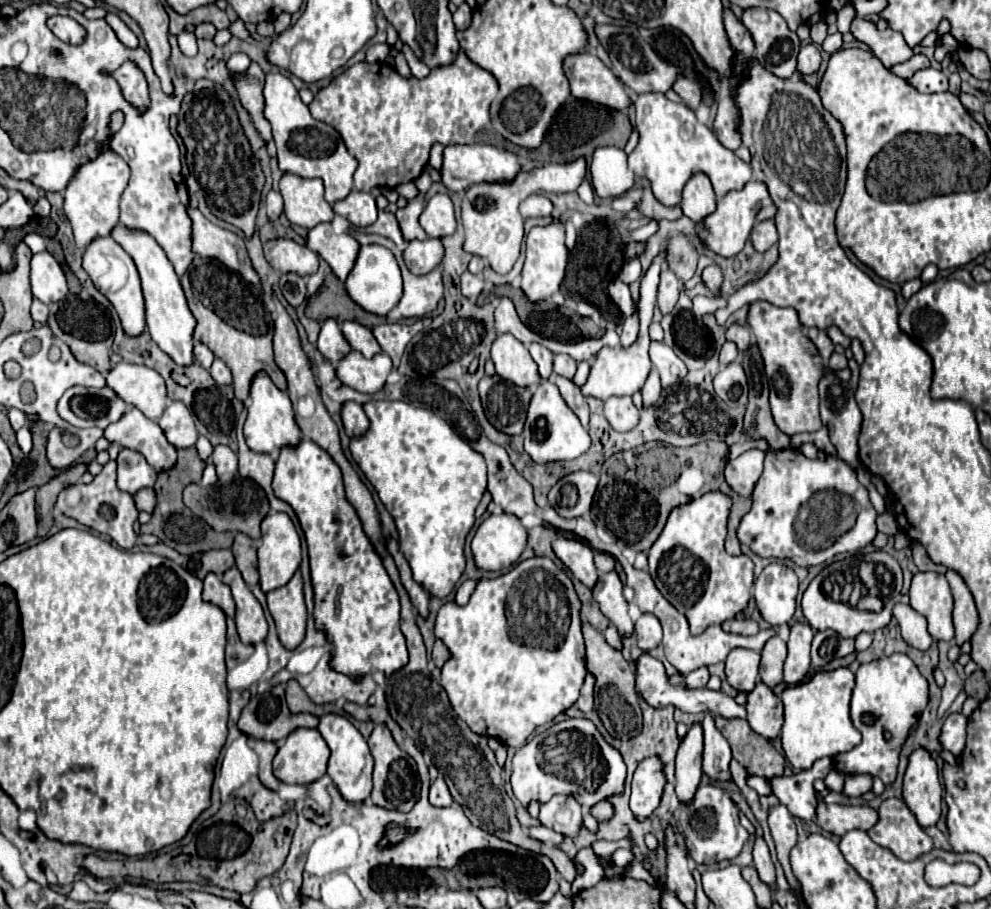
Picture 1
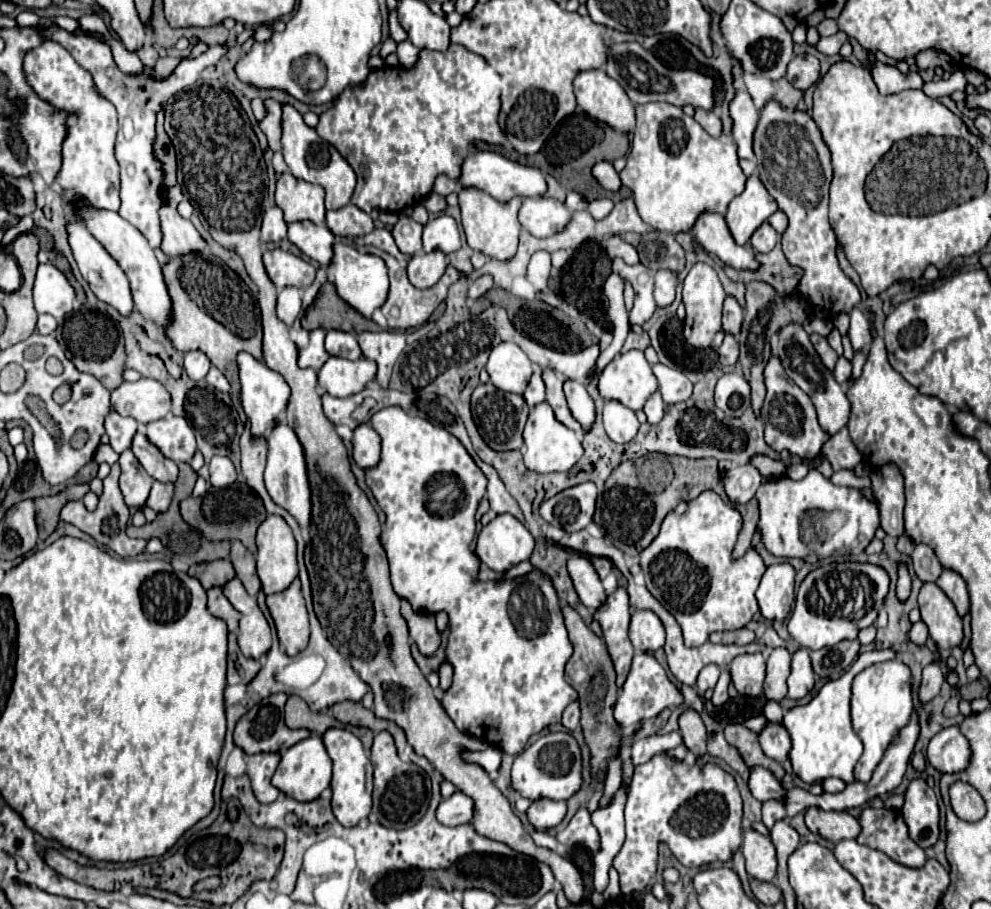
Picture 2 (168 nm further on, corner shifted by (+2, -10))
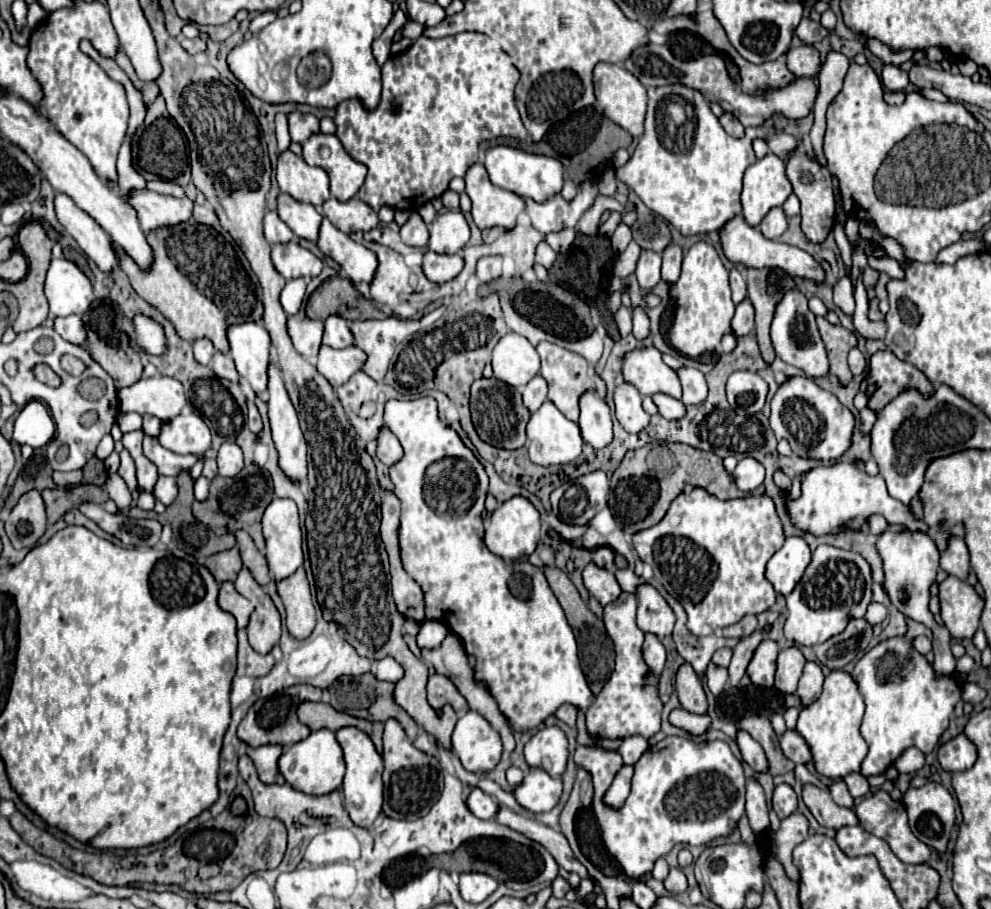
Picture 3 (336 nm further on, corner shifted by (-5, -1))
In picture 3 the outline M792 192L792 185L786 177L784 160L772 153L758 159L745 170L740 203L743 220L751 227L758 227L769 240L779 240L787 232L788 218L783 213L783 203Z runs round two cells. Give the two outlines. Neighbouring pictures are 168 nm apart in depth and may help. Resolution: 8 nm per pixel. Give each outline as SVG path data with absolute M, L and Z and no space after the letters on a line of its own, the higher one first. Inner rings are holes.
M772 153L745 170L740 203L743 220L758 227L770 209L782 207L792 192L784 160Z
M775 207L770 209L766 217L763 218L758 229L761 230L761 234L769 240L779 240L779 237L783 236L783 233L787 232L788 218L783 213L782 207Z

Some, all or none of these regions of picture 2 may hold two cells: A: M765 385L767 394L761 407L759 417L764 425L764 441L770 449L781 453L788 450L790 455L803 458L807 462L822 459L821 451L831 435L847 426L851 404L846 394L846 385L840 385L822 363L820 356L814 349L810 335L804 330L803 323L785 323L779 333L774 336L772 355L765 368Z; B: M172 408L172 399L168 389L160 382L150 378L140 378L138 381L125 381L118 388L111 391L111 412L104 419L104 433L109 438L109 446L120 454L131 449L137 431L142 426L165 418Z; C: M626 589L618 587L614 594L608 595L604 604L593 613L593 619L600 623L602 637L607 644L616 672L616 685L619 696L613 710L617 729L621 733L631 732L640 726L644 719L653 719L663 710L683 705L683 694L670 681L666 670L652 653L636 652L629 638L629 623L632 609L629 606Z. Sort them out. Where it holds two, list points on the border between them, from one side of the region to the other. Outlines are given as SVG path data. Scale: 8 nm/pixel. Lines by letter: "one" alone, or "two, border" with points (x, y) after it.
A: two, border (772, 354), (778, 358), (784, 372), (808, 396), (815, 409), (817, 422), (831, 434)
B: two, border (111, 409), (122, 415), (132, 417), (141, 426)
C: two, border (636, 652), (632, 656), (628, 673), (620, 689)

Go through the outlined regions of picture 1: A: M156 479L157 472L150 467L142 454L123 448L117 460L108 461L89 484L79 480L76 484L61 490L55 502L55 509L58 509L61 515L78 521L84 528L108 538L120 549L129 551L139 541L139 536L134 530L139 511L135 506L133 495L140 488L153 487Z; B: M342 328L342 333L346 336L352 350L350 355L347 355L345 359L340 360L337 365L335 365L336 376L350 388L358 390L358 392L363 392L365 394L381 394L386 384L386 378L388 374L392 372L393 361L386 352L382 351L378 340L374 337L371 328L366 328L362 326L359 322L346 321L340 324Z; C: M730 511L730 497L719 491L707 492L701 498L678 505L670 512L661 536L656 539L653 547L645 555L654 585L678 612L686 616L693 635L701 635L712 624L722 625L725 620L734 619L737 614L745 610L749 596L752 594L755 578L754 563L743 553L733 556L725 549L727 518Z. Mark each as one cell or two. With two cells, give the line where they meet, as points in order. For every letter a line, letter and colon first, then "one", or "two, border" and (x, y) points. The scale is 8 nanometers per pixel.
A: two, border (115, 460), (115, 483), (120, 489), (132, 495)
B: two, border (352, 350), (356, 349), (366, 357), (371, 357), (382, 351)
C: one

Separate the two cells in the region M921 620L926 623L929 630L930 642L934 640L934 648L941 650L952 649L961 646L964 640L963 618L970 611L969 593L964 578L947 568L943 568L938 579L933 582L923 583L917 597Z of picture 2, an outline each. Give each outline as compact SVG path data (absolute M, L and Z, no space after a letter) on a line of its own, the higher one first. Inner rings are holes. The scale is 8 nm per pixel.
M943 568L935 583L952 600L960 617L964 617L970 611L967 584L958 572Z
M926 582L923 583L922 588L917 597L918 607L921 613L921 620L926 623L926 627L929 630L930 642L934 640L934 648L939 648L941 650L952 649L955 646L961 646L964 640L963 628L963 618L956 610L956 606L946 593L936 586L936 583Z

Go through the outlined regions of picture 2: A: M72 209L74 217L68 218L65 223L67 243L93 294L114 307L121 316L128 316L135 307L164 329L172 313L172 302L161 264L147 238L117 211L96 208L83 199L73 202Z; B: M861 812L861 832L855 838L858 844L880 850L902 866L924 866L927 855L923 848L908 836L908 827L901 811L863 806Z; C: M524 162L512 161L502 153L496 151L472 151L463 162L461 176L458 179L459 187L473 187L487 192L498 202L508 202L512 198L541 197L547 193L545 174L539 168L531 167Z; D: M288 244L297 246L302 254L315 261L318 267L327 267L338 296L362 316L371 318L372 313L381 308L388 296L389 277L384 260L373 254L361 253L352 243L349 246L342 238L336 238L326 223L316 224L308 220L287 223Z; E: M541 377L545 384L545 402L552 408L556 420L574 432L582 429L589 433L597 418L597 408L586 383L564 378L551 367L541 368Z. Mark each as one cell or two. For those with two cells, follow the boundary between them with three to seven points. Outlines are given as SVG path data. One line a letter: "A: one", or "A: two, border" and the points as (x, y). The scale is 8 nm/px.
A: two, border (72, 217), (76, 218), (85, 227), (127, 277), (131, 298), (135, 306)
B: one
C: one
D: two, border (336, 238), (331, 246), (332, 254), (327, 267)
E: two, border (567, 379), (563, 383), (562, 391), (571, 415), (581, 428)

